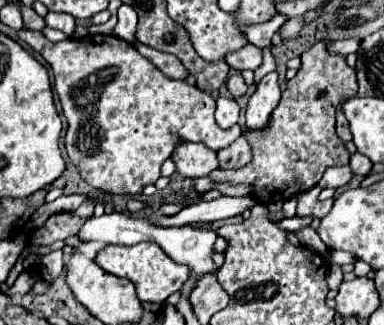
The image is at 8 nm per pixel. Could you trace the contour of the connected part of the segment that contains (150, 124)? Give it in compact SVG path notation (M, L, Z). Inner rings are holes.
M20 29L18 37L38 51L52 67L56 91L64 107L62 111L68 119L68 157L78 167L82 179L94 189L116 195L138 195L146 185L154 185L158 181L162 163L174 153L180 141L204 143L206 147L218 151L232 145L238 135L242 135L238 125L226 131L218 129L214 121L216 101L212 95L200 91L196 85L188 85L186 81L174 81L166 77L152 61L146 61L134 49L134 45L126 45L126 41L118 41L114 35L86 35L82 39L52 43L40 31Z

